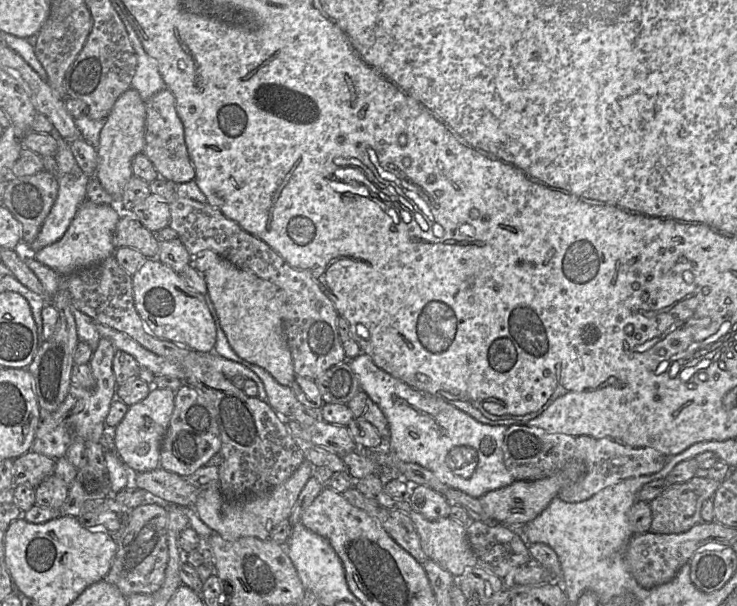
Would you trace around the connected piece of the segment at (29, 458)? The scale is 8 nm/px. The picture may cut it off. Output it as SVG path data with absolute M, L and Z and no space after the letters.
M28 451L13 460L13 483L36 488L47 477L54 474L55 459Z

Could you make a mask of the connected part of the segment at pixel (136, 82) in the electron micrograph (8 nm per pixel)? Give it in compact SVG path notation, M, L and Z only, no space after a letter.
M121 15L121 20L137 57L136 72L131 86L139 92L141 98L145 101L160 90L168 88L166 88L166 83L160 74L158 66L143 48L128 19Z

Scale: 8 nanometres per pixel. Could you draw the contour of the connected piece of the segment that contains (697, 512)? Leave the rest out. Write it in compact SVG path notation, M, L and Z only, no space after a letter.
M693 477L687 482L667 487L649 502L652 513L649 532L678 534L700 523L702 504L712 499L720 483L707 477Z

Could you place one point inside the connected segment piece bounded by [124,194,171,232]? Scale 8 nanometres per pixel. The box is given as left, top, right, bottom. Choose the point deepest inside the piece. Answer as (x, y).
(154, 213)

